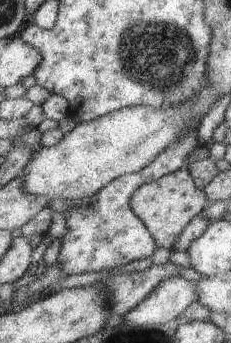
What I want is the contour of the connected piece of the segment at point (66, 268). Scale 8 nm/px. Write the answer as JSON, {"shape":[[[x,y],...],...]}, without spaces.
{"shape":[[[196,130],[187,131],[141,170],[127,176],[117,177],[90,197],[85,206],[71,207],[67,210],[65,215],[67,233],[60,238],[61,250],[57,260],[62,274],[67,277],[72,274],[83,274],[83,272],[113,270],[117,266],[129,264],[134,260],[149,262],[153,251],[158,246],[143,221],[130,207],[131,195],[145,183],[183,169],[185,160],[200,145]]]}

